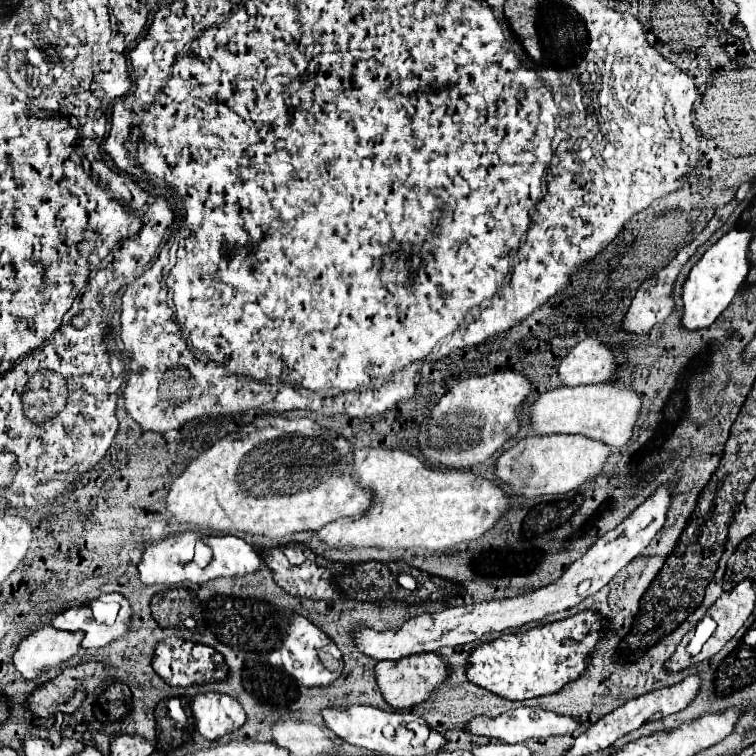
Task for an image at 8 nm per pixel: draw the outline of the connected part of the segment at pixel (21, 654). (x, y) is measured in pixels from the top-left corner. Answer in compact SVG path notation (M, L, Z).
M43 625L19 643L13 655L13 665L25 679L35 679L73 657L81 647L81 639L83 633L67 633Z

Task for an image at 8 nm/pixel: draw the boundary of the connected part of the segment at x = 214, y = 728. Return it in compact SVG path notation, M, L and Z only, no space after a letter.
M201 693L191 703L197 731L205 739L219 739L245 723L245 711L237 699L221 699L221 693Z

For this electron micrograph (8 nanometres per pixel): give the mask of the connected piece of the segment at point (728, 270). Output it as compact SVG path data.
M731 229L715 245L711 245L707 249L707 253L701 257L701 261L691 269L691 275L683 285L683 303L685 303L683 327L685 329L695 331L695 329L705 329L705 327L713 325L713 321L733 301L733 297L741 289L741 285L749 273L749 259L747 257L749 257L751 237L753 237L751 231Z

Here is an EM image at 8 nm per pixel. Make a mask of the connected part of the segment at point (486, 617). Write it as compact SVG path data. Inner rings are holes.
M677 475L671 479L667 487L661 487L655 491L653 497L649 497L637 511L627 517L619 527L613 531L605 533L599 537L591 549L579 557L573 565L567 567L567 571L553 583L535 589L531 593L511 597L511 599L497 599L497 601L485 601L485 603L475 603L475 605L463 605L463 607L451 607L443 609L437 613L421 613L411 617L403 627L397 631L375 631L373 627L355 627L353 629L353 643L355 647L377 661L389 659L397 661L409 655L419 655L419 653L435 653L441 647L455 647L455 645L465 645L473 643L475 639L483 637L485 633L495 633L495 631L505 631L505 629L519 629L529 621L539 621L551 613L559 613L565 609L571 609L579 605L585 597L597 593L601 587L605 587L629 561L633 561L649 543L651 539L659 533L665 521L665 513L669 509L669 487L677 483Z

